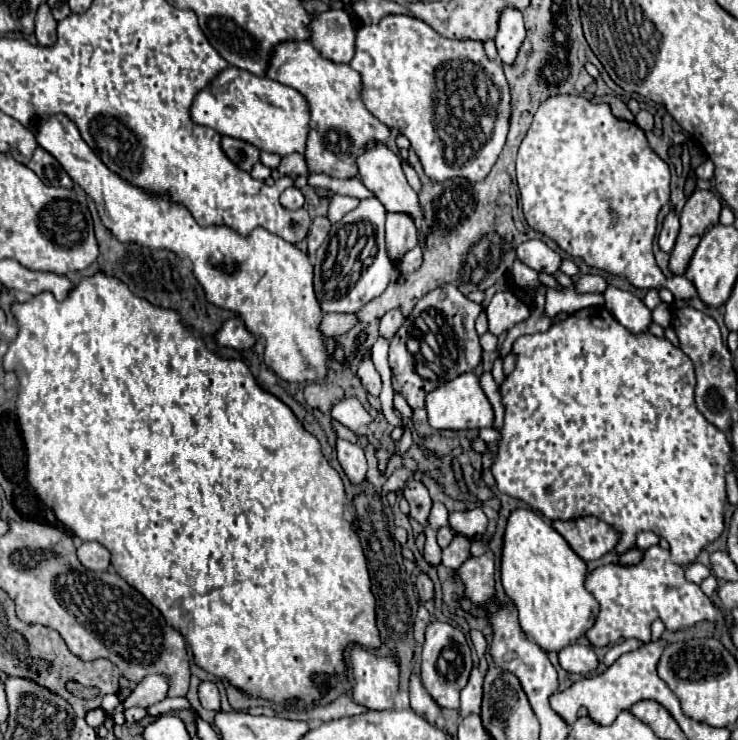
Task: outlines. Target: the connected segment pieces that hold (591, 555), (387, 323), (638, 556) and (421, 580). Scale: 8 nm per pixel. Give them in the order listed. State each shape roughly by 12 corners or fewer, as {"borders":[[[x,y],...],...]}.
{"borders":[[[581,515],[553,521],[569,547],[593,561],[615,549],[621,533]],[[401,307],[381,317],[379,333],[391,339],[401,327],[405,315]],[[637,545],[619,555],[619,561],[639,563],[643,559],[643,549]],[[417,571],[417,591],[421,601],[433,597],[433,581]]]}

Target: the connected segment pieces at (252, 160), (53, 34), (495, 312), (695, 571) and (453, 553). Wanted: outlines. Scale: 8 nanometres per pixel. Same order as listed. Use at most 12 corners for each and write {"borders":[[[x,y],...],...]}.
{"borders":[[[223,137],[225,155],[243,171],[259,161],[259,149]],[[47,3],[39,7],[35,37],[39,45],[57,41],[57,21]],[[511,291],[495,293],[485,313],[501,335],[529,317]],[[691,563],[685,569],[687,581],[701,583],[709,577],[709,569],[701,563]],[[457,535],[443,551],[445,567],[463,565],[469,539]]]}

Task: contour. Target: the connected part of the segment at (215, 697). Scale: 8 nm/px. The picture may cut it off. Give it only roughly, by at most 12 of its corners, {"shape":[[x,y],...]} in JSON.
{"shape":[[211,681],[199,685],[199,701],[205,709],[219,711],[219,689]]}

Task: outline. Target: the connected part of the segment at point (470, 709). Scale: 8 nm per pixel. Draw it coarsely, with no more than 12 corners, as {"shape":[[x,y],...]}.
{"shape":[[473,669],[461,691],[461,717],[481,713],[483,675]]}

